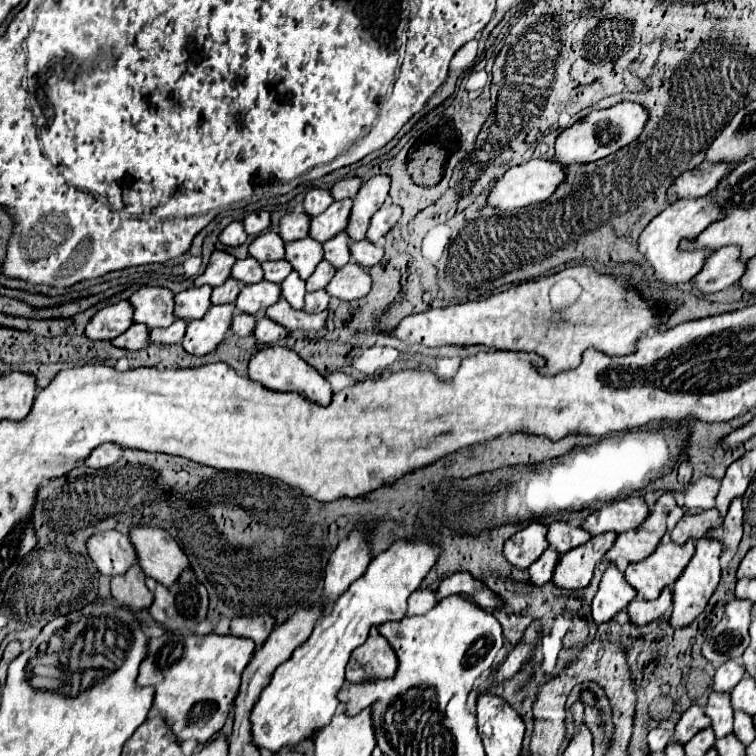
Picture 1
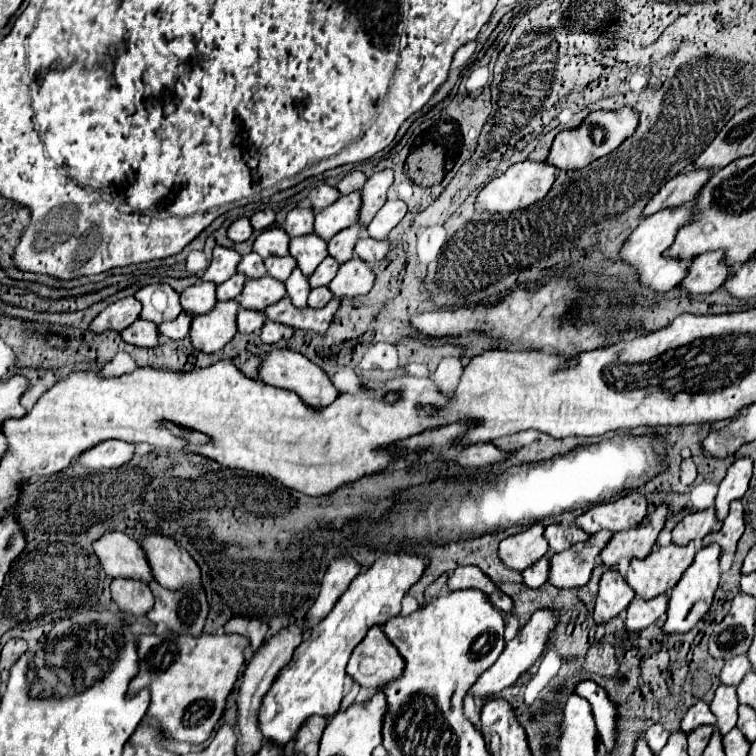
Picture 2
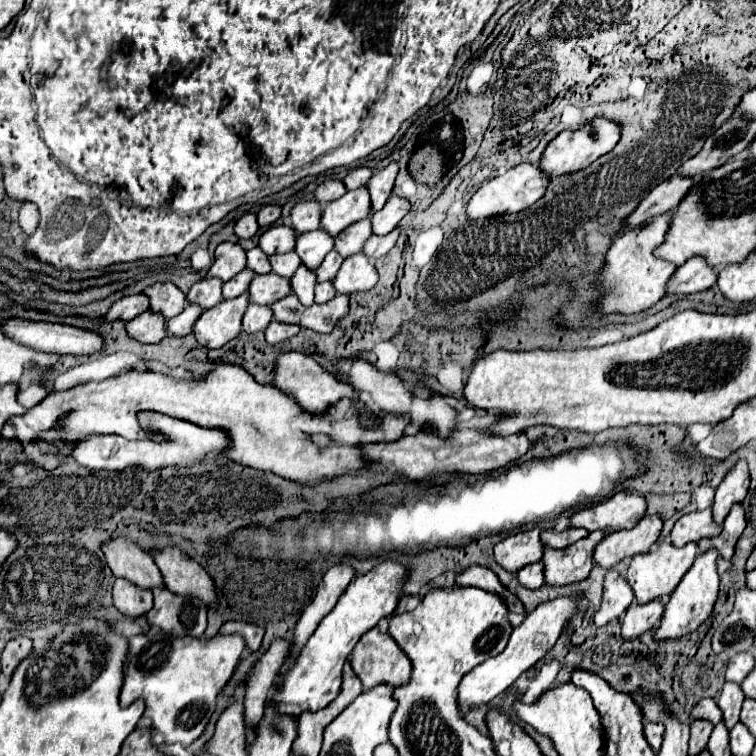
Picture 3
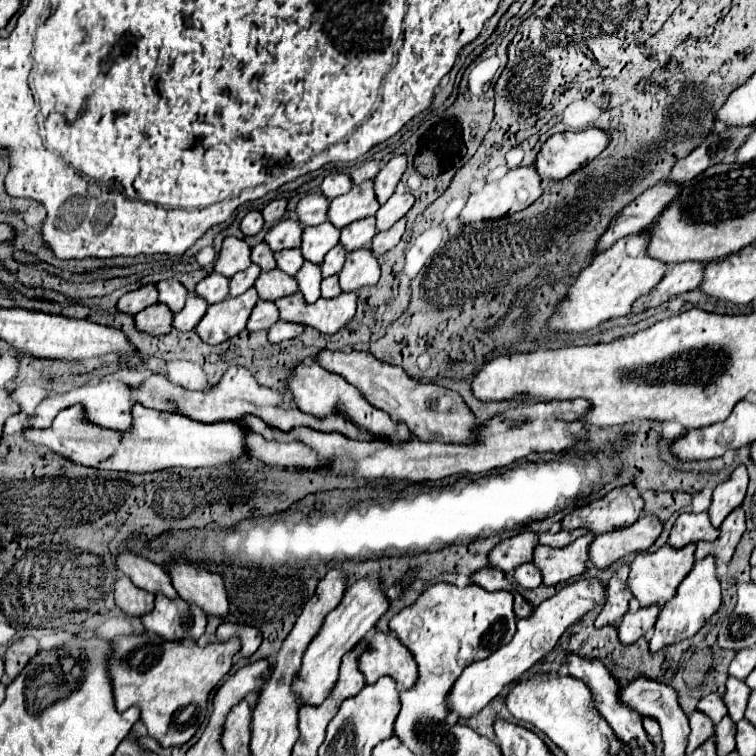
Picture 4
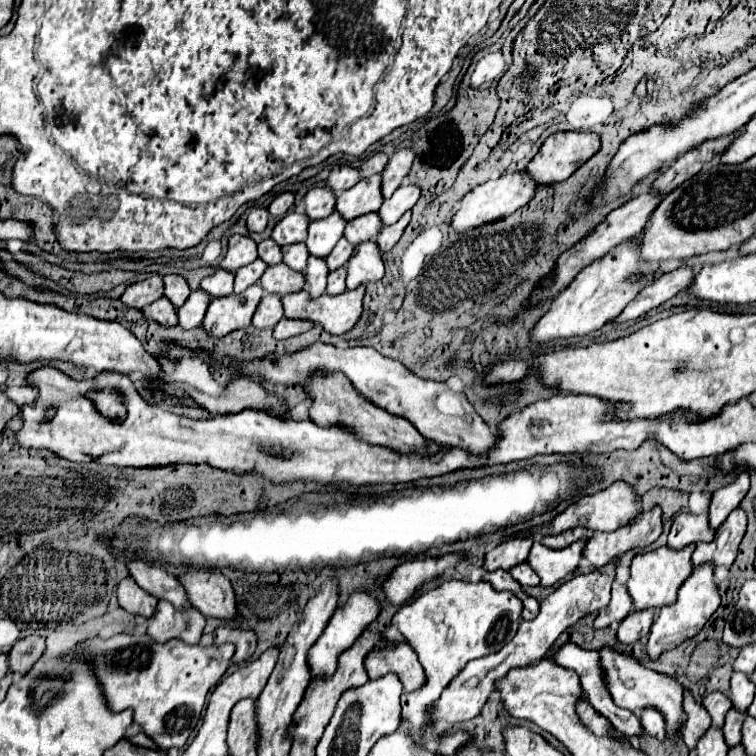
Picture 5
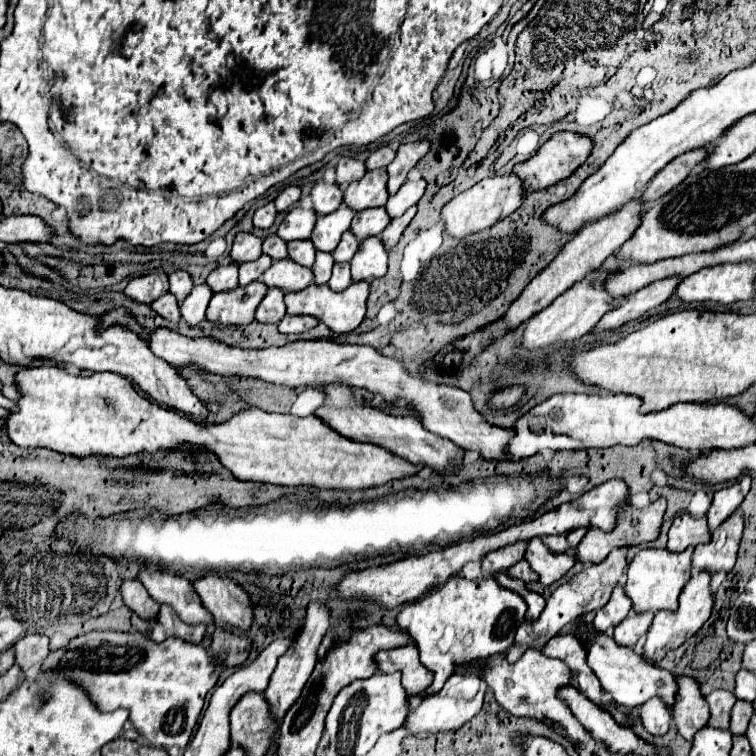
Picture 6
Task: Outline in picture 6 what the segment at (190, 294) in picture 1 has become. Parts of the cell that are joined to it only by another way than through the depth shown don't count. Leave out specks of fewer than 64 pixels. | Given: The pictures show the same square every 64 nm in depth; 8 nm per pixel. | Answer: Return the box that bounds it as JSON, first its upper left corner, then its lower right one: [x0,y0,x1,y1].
[206,262,238,292]

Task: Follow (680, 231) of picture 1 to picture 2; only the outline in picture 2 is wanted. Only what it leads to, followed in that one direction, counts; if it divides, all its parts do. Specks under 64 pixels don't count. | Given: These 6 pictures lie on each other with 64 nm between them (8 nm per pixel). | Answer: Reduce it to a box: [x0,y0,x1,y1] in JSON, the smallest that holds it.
[618,206,690,292]

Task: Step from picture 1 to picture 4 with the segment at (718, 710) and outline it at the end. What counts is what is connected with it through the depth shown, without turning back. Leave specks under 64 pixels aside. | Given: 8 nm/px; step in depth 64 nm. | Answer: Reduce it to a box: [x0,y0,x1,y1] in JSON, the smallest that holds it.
[724,676,752,720]

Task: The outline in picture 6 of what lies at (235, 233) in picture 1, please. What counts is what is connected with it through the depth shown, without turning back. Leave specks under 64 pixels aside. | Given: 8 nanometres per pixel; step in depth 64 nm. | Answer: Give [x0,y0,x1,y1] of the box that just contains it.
[254,202,276,228]

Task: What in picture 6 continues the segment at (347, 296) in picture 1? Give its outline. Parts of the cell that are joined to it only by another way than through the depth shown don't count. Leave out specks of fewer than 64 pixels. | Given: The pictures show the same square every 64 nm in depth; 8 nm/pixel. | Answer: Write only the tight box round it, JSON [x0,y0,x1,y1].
[350,236,388,280]

